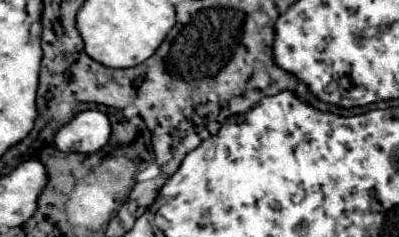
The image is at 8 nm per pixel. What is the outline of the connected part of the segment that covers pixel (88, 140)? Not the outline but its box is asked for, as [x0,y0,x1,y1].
[56,109,110,153]

